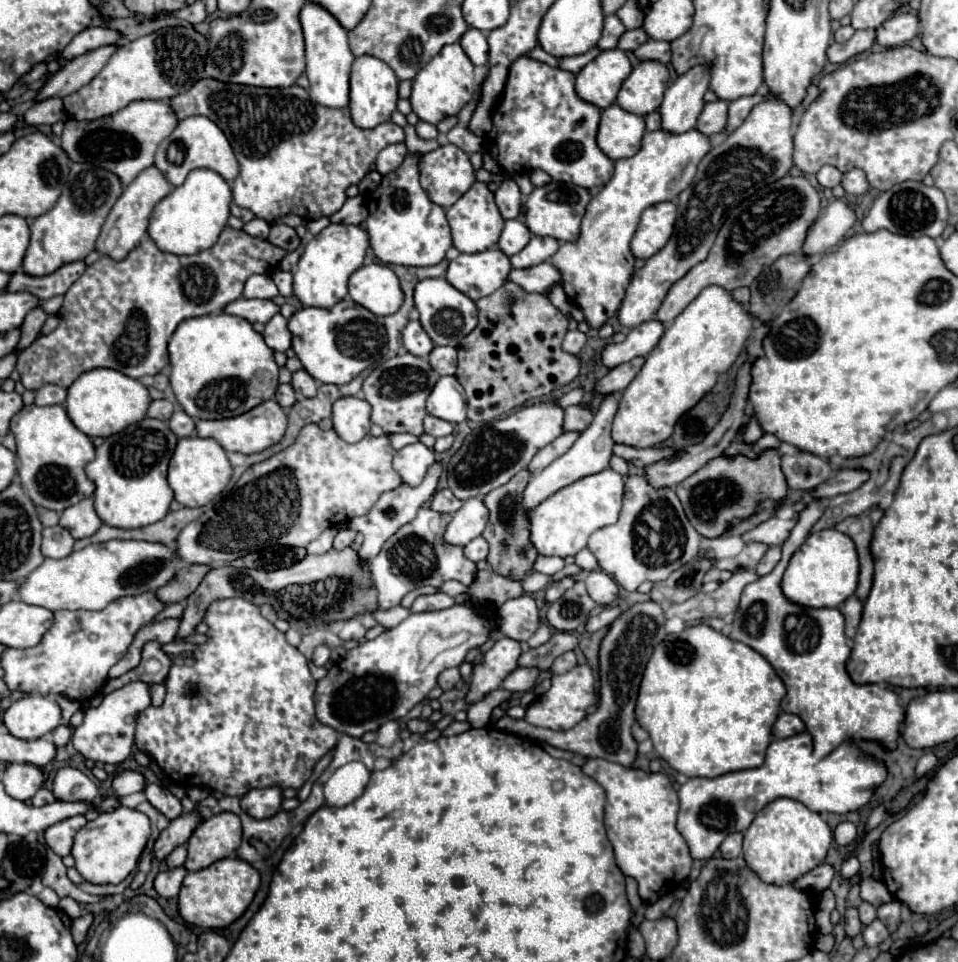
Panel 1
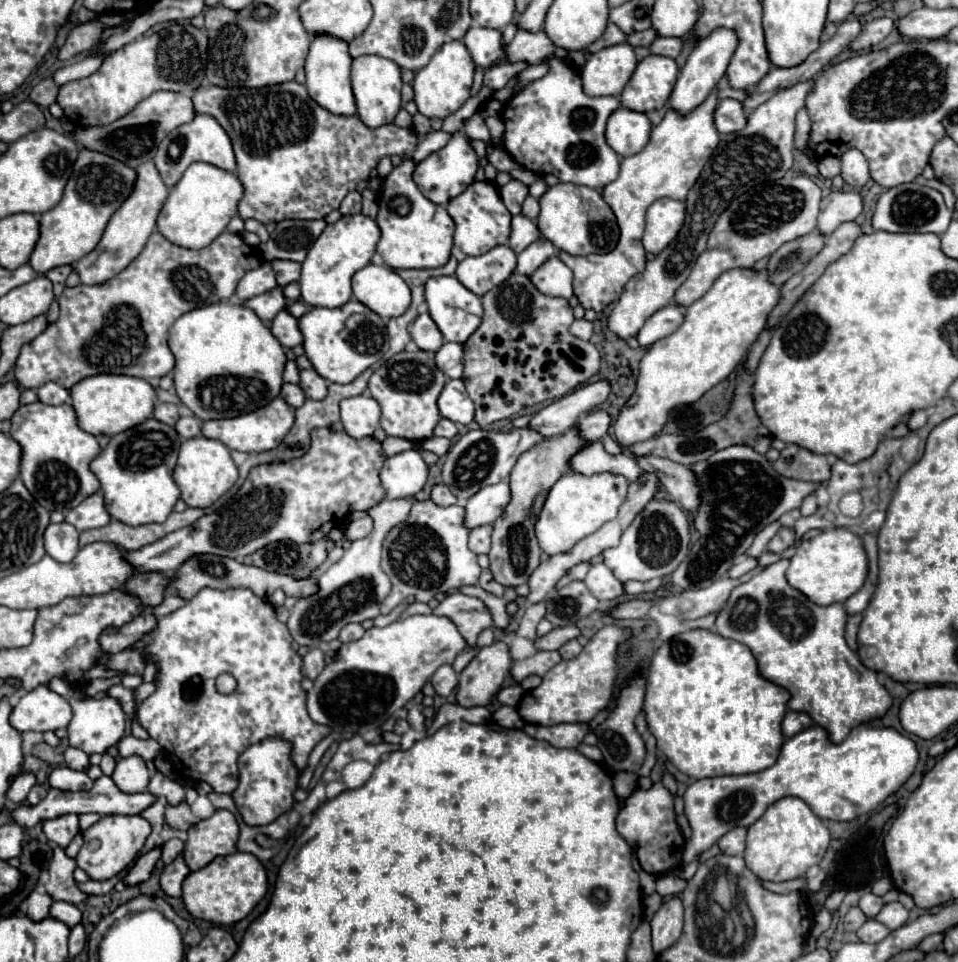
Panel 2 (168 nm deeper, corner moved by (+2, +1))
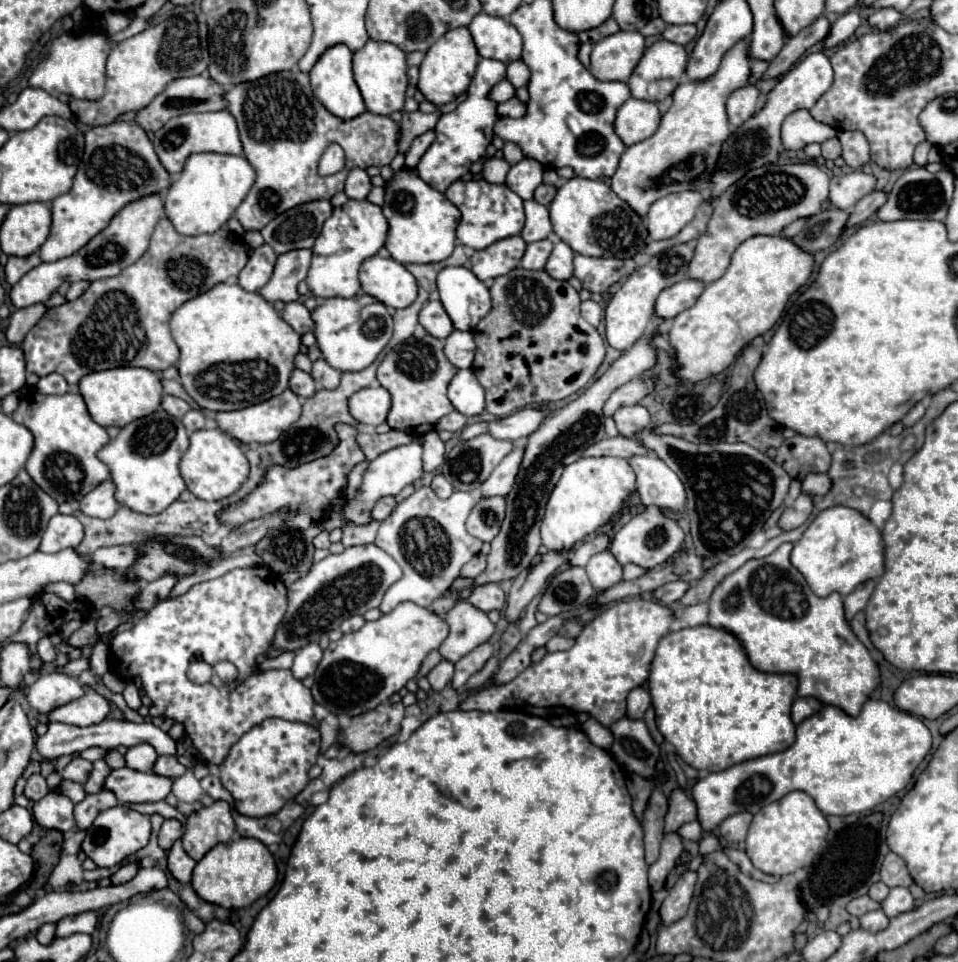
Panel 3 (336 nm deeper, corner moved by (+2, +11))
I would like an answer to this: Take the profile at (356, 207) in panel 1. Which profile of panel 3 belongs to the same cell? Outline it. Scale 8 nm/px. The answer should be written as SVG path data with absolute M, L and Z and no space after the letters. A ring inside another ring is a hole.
M353 168L349 172L349 178L345 182L345 194L353 200L365 200L367 194L371 192L373 184L371 184L371 178L369 174L363 170L363 168Z

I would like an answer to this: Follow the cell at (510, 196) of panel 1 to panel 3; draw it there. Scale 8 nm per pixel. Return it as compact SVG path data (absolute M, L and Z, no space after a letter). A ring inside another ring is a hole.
M523 158L521 162L513 164L509 174L507 174L507 186L521 196L523 200L531 200L533 192L539 184L543 184L543 172L545 166L535 162L533 158Z

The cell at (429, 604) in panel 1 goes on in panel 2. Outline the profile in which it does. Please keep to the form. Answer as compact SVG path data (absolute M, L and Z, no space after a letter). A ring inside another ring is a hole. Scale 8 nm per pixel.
M453 592L447 598L443 598L439 606L433 608L433 614L451 618L457 624L463 638L467 640L469 648L475 648L477 636L483 628L491 628L491 616L483 602L461 592Z

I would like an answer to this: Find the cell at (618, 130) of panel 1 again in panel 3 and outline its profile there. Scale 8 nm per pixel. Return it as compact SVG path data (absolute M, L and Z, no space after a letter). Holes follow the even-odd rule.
M629 98L617 112L615 132L625 146L637 144L655 134L661 122L661 112L655 102Z

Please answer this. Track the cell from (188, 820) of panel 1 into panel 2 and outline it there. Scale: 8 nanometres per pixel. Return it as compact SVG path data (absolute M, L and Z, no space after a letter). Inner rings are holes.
M159 846L153 848L153 850L149 850L147 854L139 856L139 860L135 862L135 866L133 866L133 868L129 870L129 874L125 876L125 884L145 882L145 880L151 876L151 872L153 872L153 868L155 868L155 864L157 864L159 858L161 858L161 848L159 848Z

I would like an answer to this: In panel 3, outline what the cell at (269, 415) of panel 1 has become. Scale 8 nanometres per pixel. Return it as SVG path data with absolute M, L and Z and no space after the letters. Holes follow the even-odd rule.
M285 390L283 394L255 404L255 406L247 406L243 410L235 410L235 412L217 412L215 414L215 422L217 426L227 432L229 436L241 440L243 444L251 444L251 442L259 442L259 444L267 444L273 442L275 438L279 438L289 426L293 426L301 416L301 402L299 396L293 390Z

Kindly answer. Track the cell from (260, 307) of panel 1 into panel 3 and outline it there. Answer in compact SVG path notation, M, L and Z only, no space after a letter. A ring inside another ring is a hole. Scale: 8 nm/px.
M291 250L277 258L275 272L271 280L259 290L267 302L293 302L301 296L297 294L297 284L305 280L311 266L311 250Z

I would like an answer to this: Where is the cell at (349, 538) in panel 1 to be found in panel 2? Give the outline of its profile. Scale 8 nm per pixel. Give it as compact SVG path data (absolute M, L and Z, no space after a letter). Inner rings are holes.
M369 516L353 520L353 522L349 522L349 526L345 530L345 540L353 542L353 540L359 540L359 538L365 538L371 530L373 530L373 522L371 522Z

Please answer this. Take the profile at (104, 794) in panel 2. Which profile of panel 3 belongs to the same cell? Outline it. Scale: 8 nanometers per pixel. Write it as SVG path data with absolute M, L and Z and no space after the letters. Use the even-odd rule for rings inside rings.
M131 768L113 770L107 776L105 790L113 790L121 804L135 804L135 802L159 802L165 800L171 792L173 778L159 776L153 772L139 772Z

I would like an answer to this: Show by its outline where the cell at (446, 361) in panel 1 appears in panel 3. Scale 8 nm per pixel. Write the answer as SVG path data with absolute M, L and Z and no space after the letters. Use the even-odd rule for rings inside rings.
M455 330L447 340L445 340L445 354L449 362L457 368L471 368L473 356L475 356L475 340L471 332L461 332Z

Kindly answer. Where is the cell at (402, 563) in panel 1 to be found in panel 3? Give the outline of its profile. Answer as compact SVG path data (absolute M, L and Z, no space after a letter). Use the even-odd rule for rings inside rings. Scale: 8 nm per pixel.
M421 486L381 522L375 546L393 556L403 568L403 576L389 586L383 596L379 606L383 614L391 612L401 602L415 602L429 608L437 596L449 590L453 580L459 576L461 566L477 556L483 546L479 538L469 536L465 530L465 520L473 506L475 498L469 492L455 490L447 500L441 500L429 486Z

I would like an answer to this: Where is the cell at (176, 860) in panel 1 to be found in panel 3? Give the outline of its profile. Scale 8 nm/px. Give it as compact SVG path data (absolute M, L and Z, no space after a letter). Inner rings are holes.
M175 818L165 820L161 826L161 832L159 832L159 846L163 850L169 850L173 846L173 842L181 838L181 834L183 834L183 826L179 820L175 820Z

